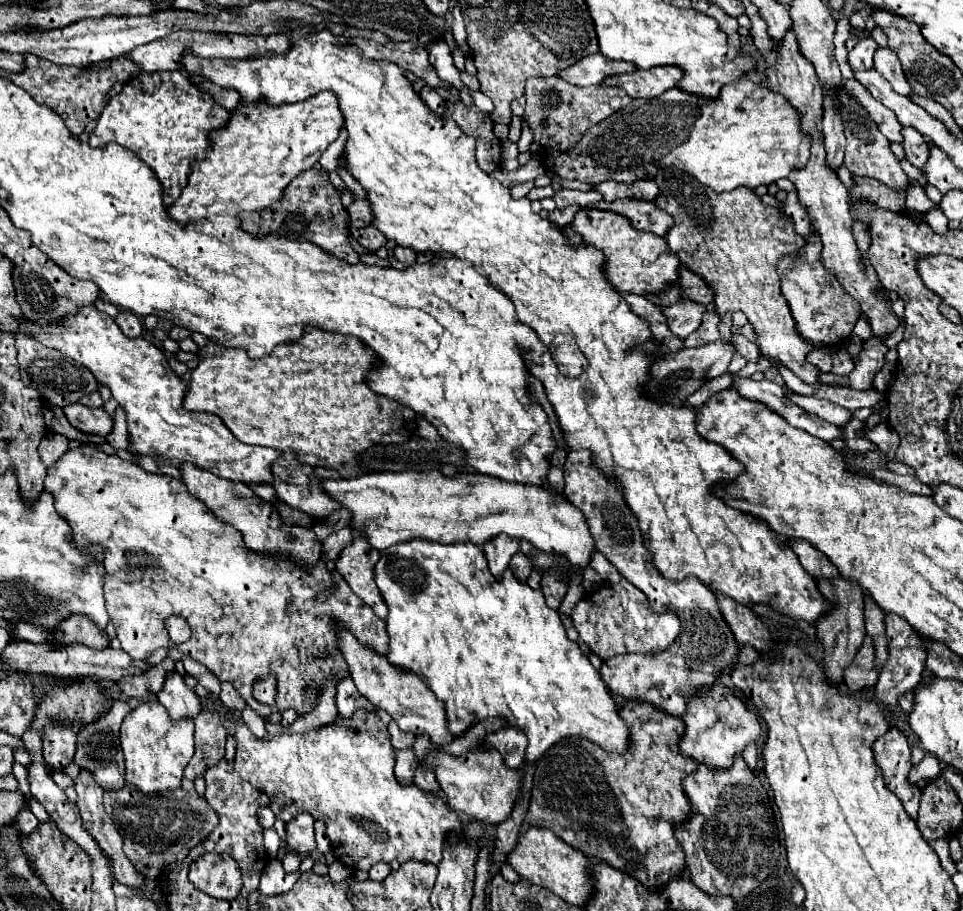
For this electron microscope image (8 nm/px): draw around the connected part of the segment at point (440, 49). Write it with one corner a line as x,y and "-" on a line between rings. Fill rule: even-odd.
437,39
437,41
431,41
427,43
427,53
429,53
429,61
431,65
435,67
437,75
441,79
445,79
449,85
457,87
459,91
465,89
465,85
461,83
459,79
459,69
453,65
453,57
451,57
451,49
449,45
445,43
445,39

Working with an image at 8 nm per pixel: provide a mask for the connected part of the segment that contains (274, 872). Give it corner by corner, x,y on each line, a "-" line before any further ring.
273,859
263,869
259,893
263,893
263,895
281,895
281,893
287,893
295,885
295,881
299,879
299,875
301,875
299,871
285,873
283,867
281,867
281,861

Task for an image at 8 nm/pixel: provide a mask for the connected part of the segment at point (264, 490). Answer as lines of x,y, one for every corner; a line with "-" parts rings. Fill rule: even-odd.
247,483
247,485
253,489
253,493
255,493
257,497
261,497
261,499
265,499
265,501
269,501
269,503
277,501
275,489
273,489
271,485
263,485
263,487
257,487
257,485
253,485
253,483

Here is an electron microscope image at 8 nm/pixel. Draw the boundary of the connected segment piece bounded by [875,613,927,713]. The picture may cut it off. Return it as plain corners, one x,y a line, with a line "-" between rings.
889,613
885,617
885,635
887,635
889,657
879,673
879,681
875,685
875,697
877,697
877,701
881,701
887,707
889,713
893,713
897,707
897,697
903,695
905,691
915,689
915,685
921,681
927,651
919,639
917,631
911,629
911,625
907,625
907,621
903,621
903,617
895,617
895,613

